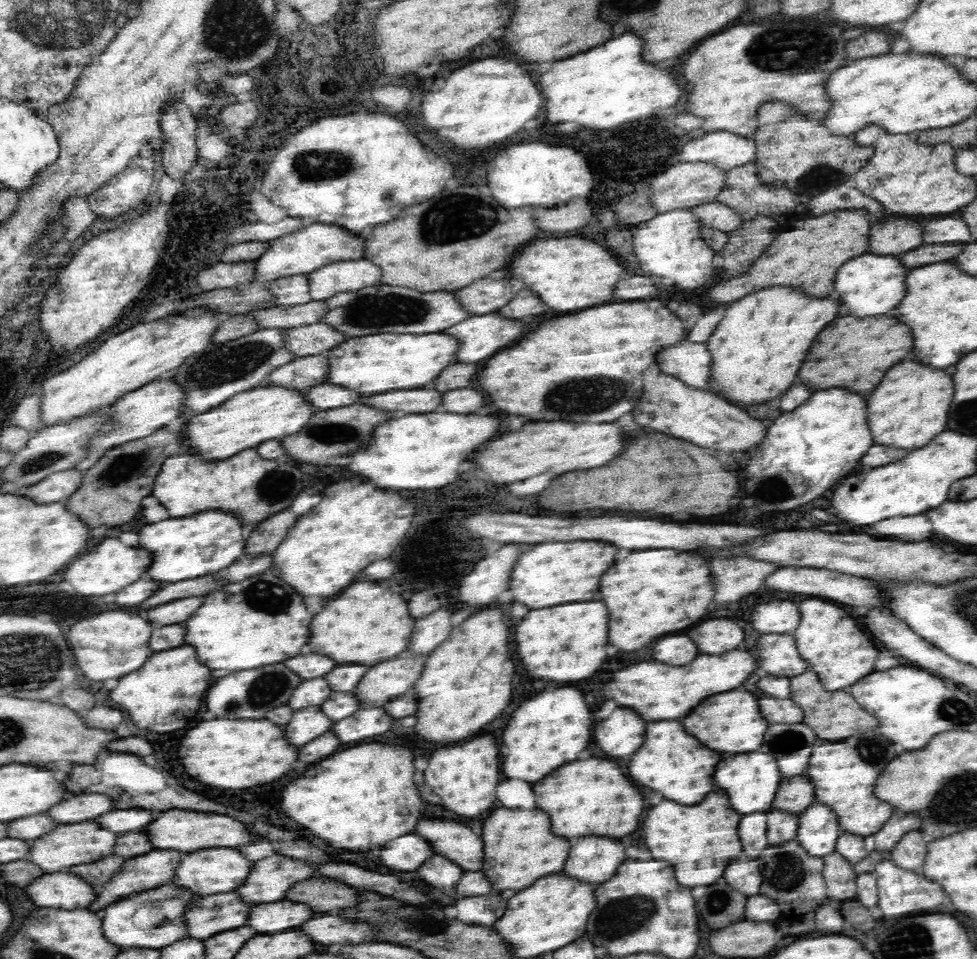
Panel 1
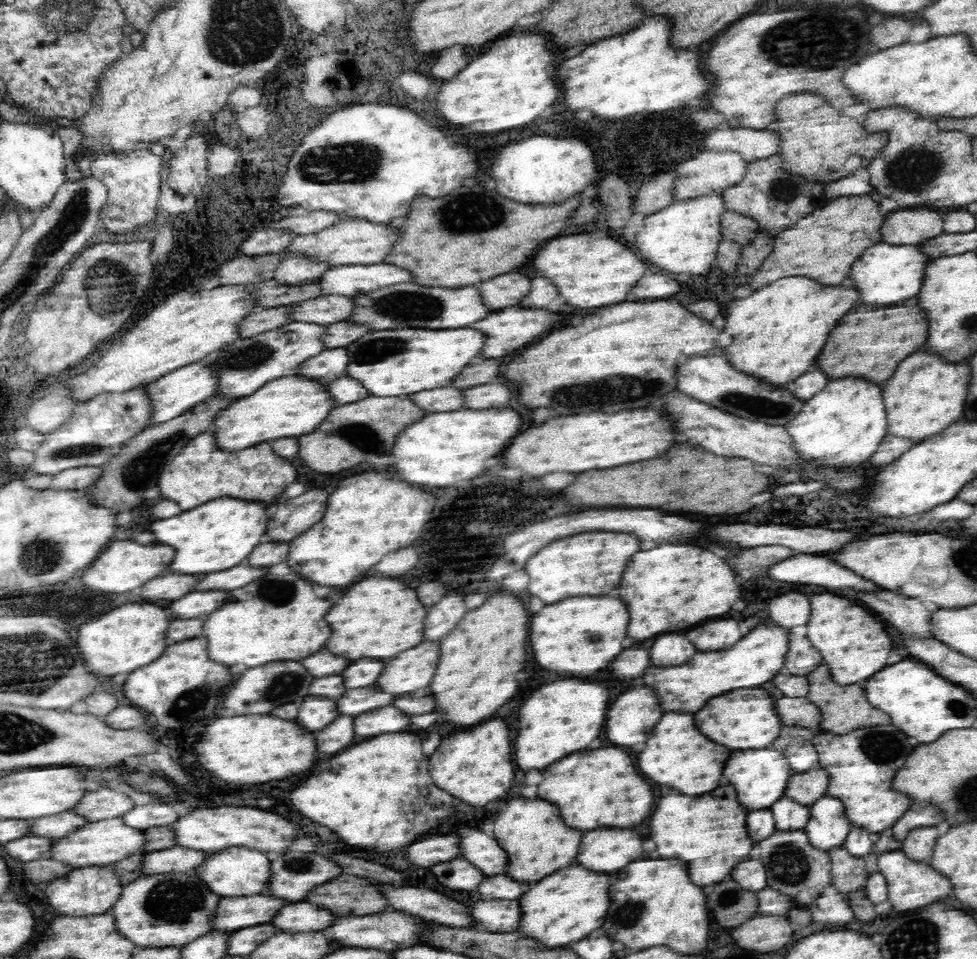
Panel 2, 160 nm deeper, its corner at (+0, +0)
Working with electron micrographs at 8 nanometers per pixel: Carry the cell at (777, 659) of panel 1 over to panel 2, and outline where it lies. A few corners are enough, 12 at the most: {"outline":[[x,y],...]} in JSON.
{"outline":[[805,625],[790,632],[786,670],[808,674],[822,654],[807,638]]}

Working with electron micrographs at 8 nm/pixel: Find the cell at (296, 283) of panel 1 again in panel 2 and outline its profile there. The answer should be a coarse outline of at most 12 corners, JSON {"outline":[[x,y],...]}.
{"outline":[[284,256],[273,278],[310,285],[330,267],[310,257]]}

